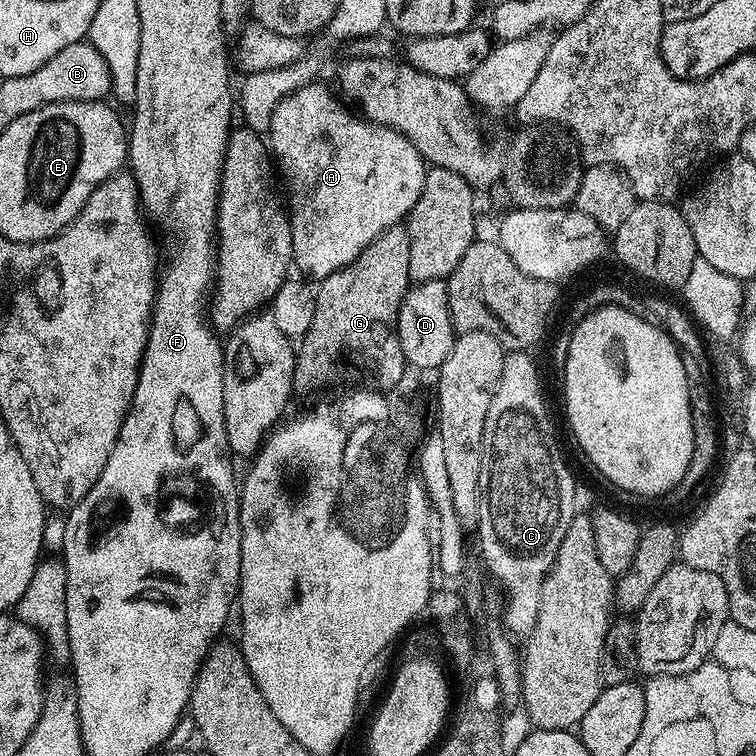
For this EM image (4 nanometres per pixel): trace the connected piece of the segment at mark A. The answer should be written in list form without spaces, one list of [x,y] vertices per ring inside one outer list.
[[[318,83],[303,85],[282,98],[266,133],[279,175],[288,179],[286,204],[292,222],[295,271],[316,282],[354,262],[375,236],[407,217],[414,202],[418,202],[418,194],[422,194],[426,171],[425,160],[401,132],[365,120],[355,111],[347,112],[345,101],[333,89],[332,93],[326,85]]]

